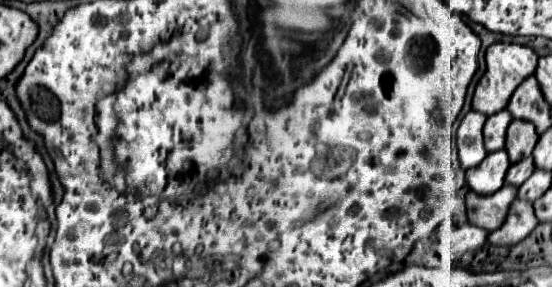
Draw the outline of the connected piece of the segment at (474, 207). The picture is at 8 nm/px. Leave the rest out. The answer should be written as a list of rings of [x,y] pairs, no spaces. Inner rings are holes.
[[[504,185],[500,191],[490,195],[478,195],[474,191],[468,191],[466,195],[468,223],[478,225],[488,233],[498,229],[506,219],[510,203],[516,199],[516,191],[518,189],[512,185]]]

